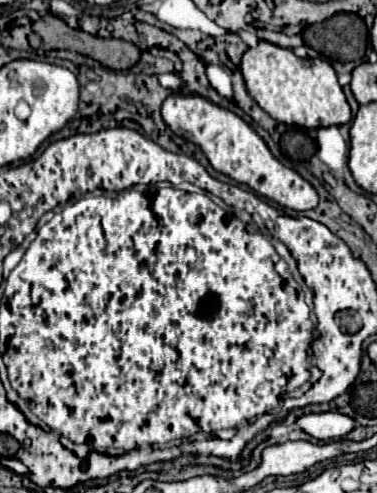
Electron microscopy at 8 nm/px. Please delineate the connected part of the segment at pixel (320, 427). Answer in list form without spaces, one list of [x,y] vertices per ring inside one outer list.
[[[326,411],[326,413],[308,413],[296,419],[298,427],[302,431],[306,431],[308,435],[322,439],[322,441],[330,441],[330,439],[340,439],[344,437],[348,431],[354,429],[354,421],[342,413],[334,413],[334,411]]]

